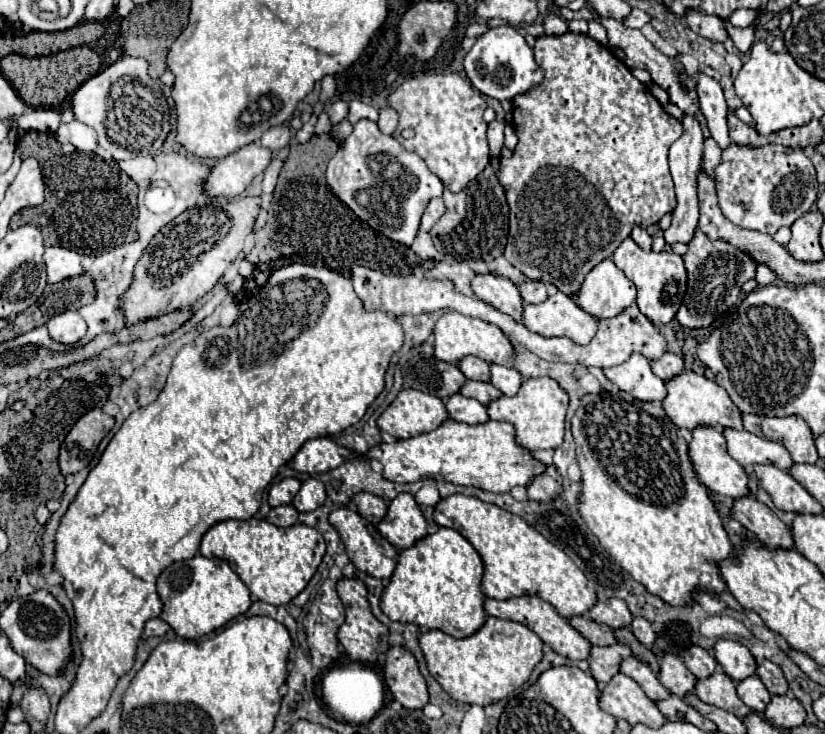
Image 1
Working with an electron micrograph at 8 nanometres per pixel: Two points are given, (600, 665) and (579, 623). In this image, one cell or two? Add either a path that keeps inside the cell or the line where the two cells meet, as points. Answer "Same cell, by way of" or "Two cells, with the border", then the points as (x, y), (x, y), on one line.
Two cells, with the border (592, 646), (598, 645), (599, 647), (610, 647), (611, 645), (615, 645), (615, 643), (618, 642)

